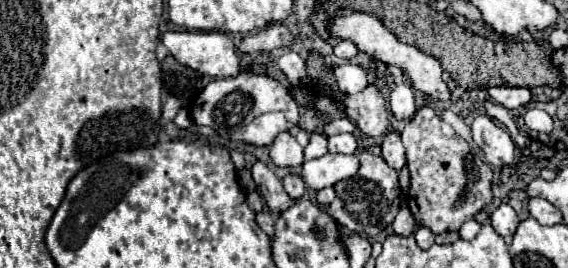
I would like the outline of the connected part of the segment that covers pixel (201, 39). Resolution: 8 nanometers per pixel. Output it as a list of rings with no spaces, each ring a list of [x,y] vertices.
[[[185,30],[165,32],[163,44],[177,62],[193,68],[195,72],[199,72],[203,76],[227,78],[227,76],[235,76],[235,74],[245,70],[241,66],[241,54],[233,46],[233,40],[223,32],[185,32]]]

